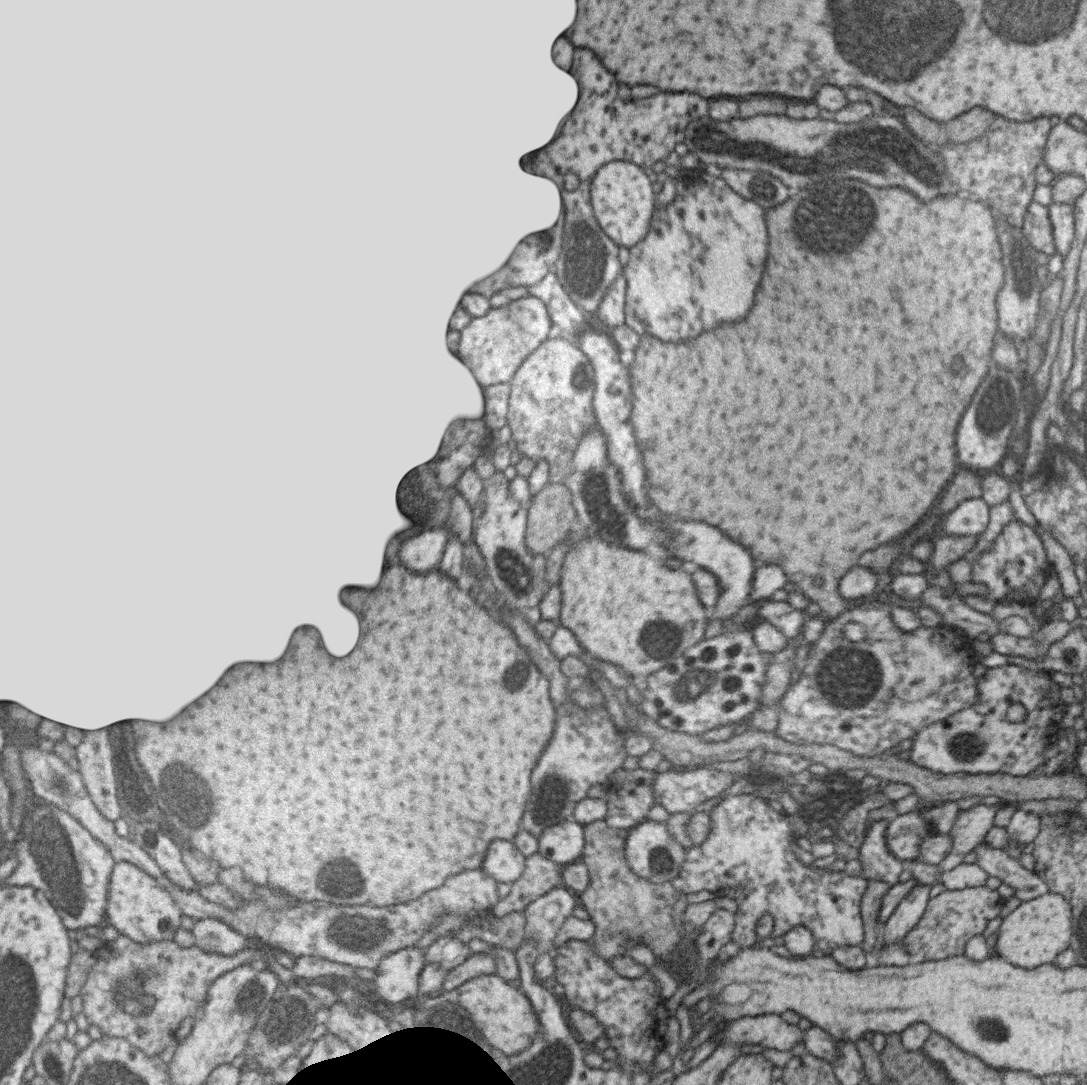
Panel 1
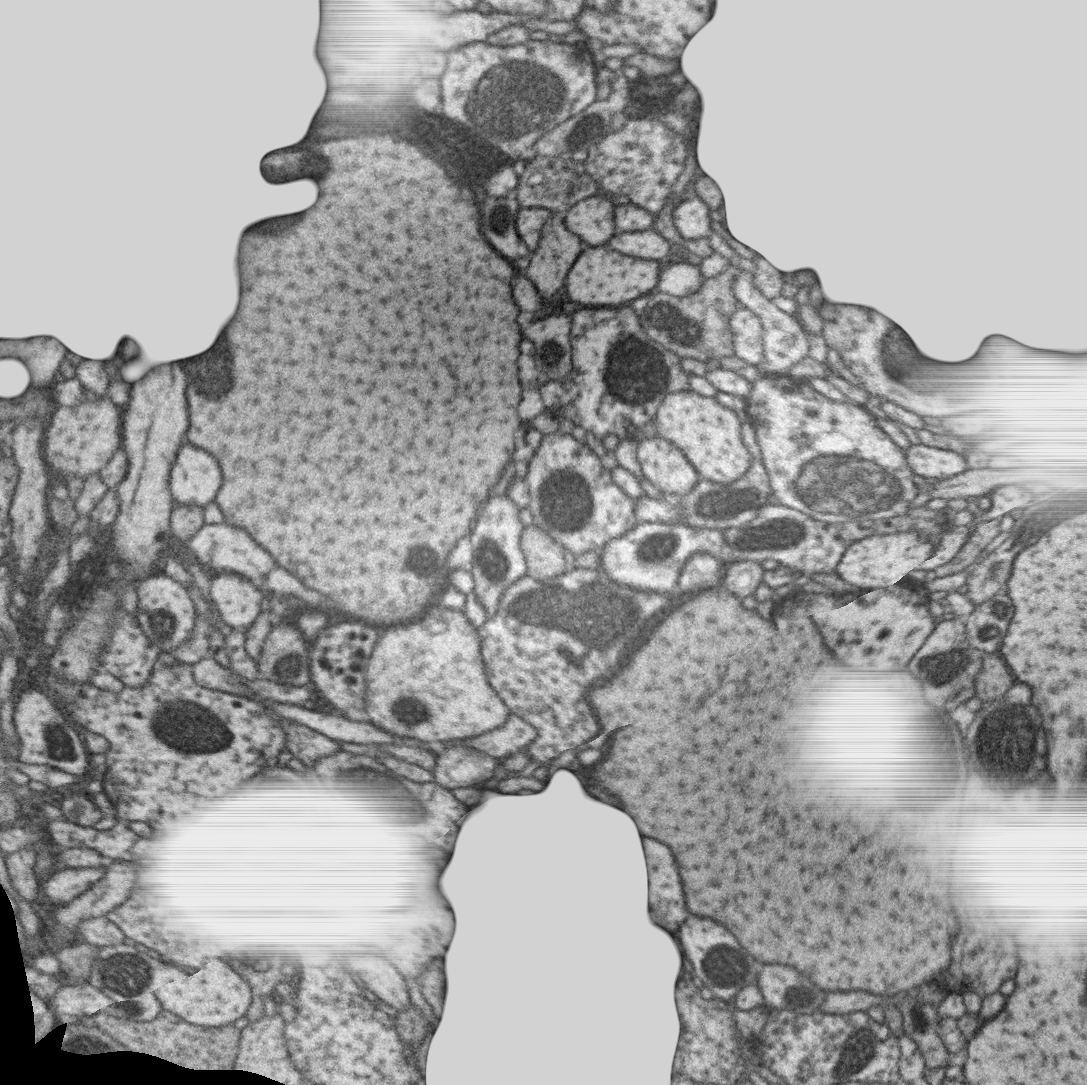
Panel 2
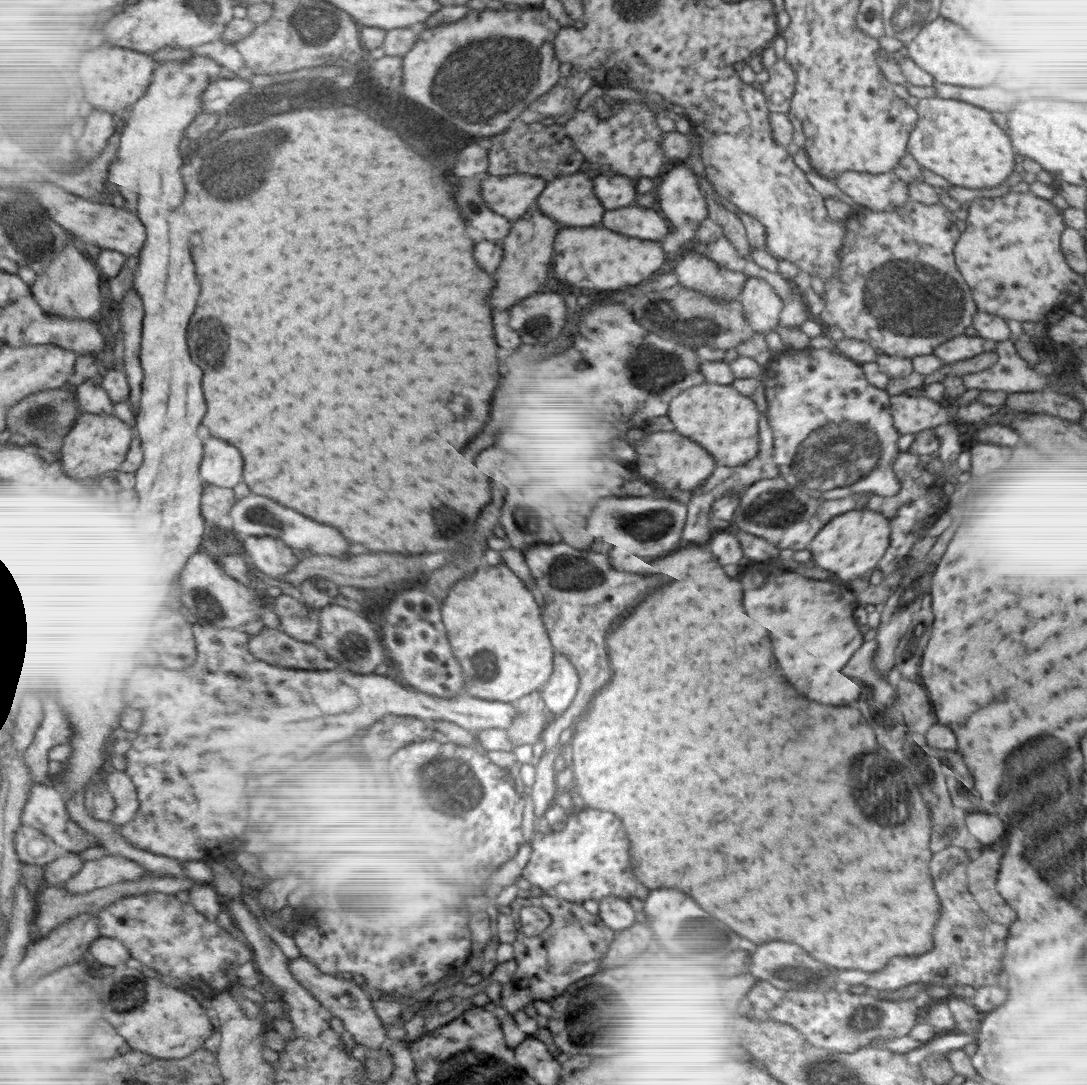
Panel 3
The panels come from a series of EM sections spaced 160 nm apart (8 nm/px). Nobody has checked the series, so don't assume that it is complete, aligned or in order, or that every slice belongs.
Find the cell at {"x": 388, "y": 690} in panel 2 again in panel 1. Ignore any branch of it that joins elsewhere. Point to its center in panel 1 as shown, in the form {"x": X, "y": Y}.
{"x": 630, "y": 609}

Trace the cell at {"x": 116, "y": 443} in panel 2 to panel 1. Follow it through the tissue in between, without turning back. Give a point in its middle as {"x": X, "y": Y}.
{"x": 504, "y": 1013}

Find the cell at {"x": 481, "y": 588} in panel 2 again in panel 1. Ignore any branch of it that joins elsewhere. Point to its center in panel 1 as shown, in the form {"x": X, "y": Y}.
{"x": 502, "y": 526}

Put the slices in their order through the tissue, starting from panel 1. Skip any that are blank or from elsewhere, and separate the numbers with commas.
1, 3, 2

